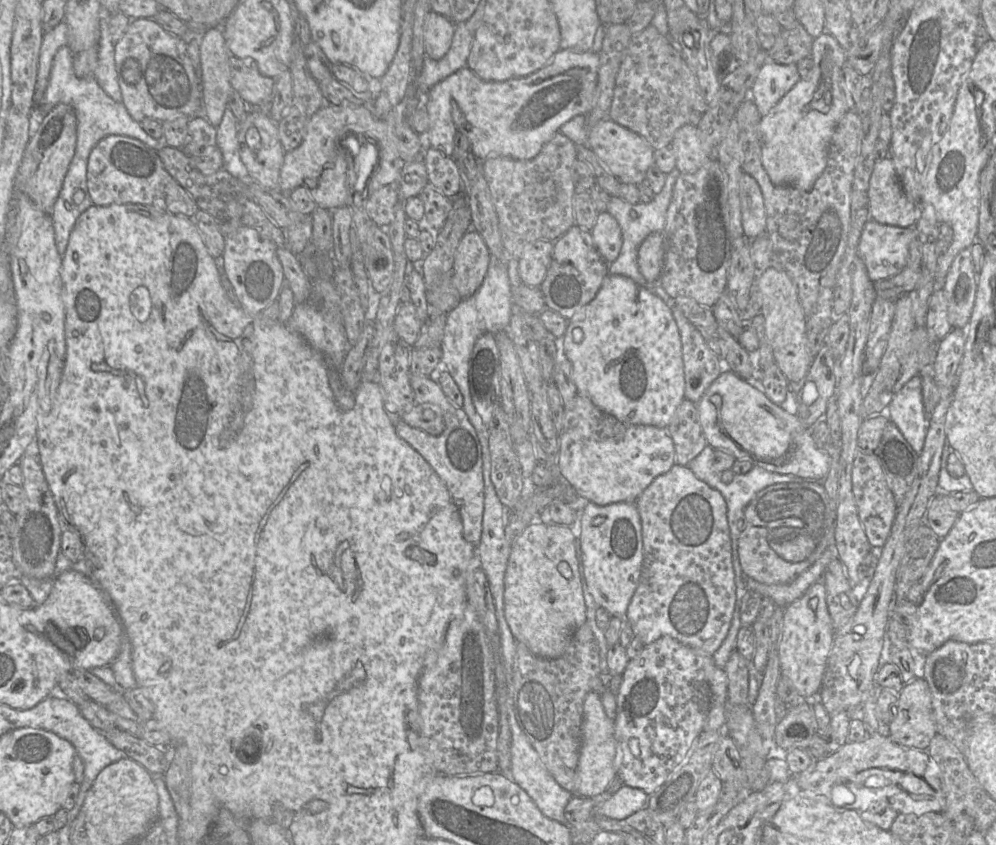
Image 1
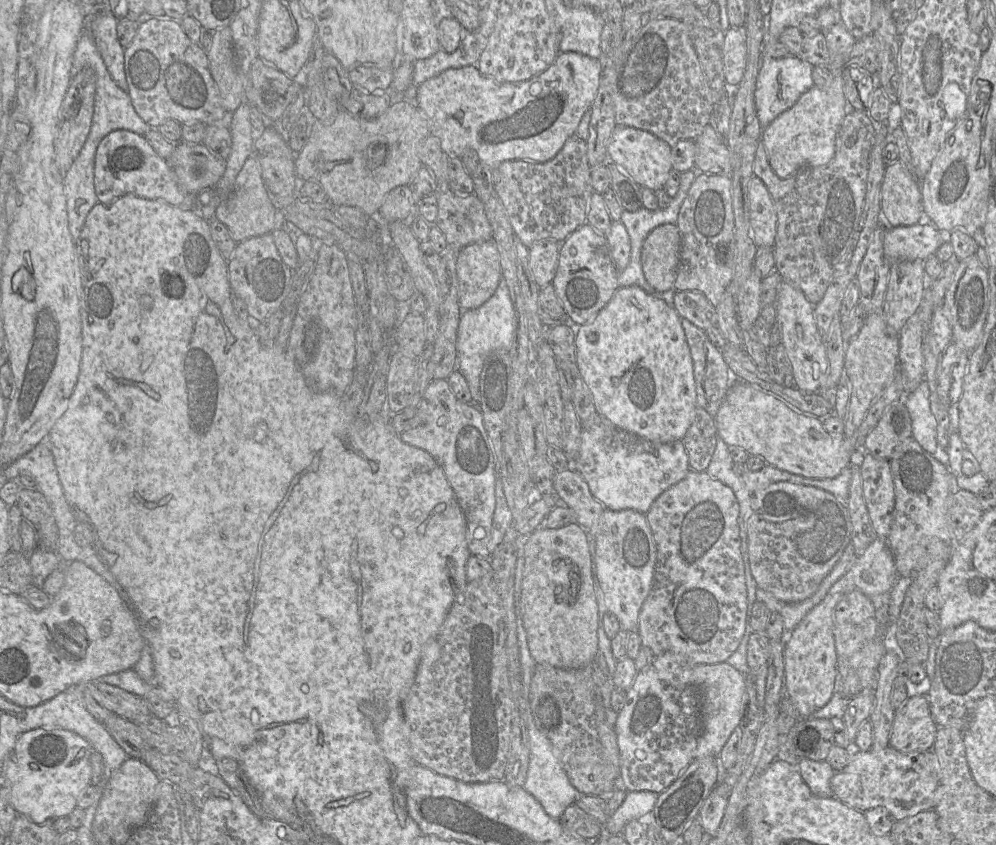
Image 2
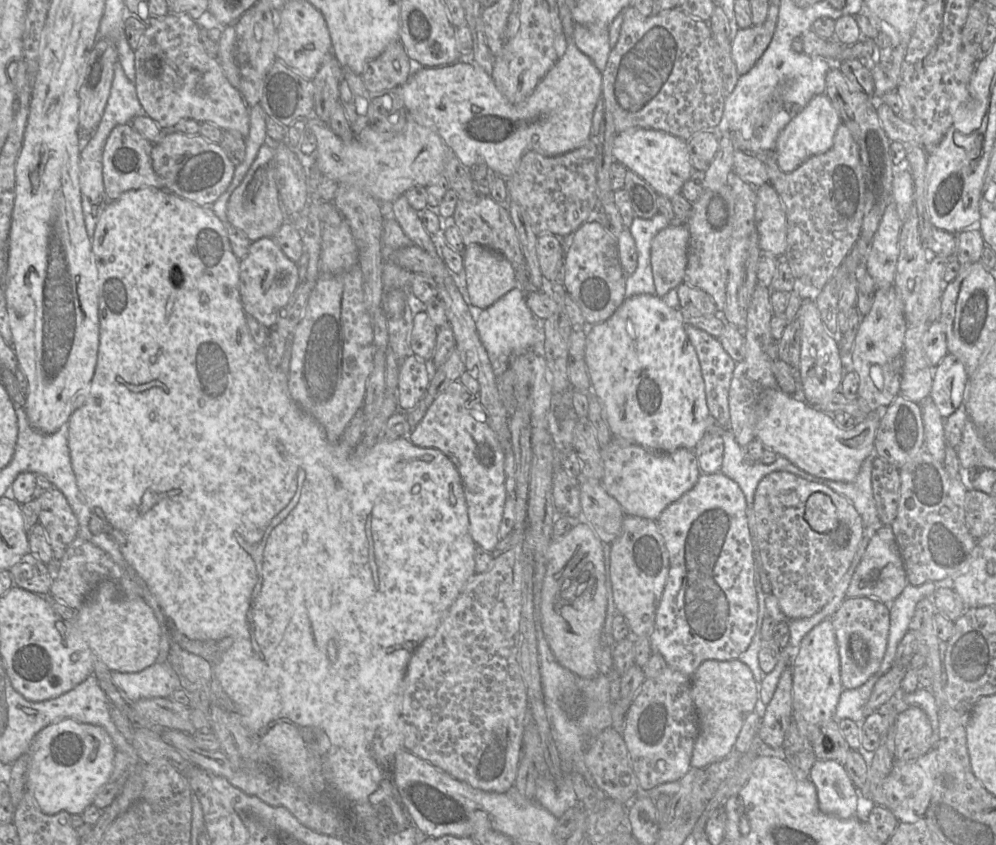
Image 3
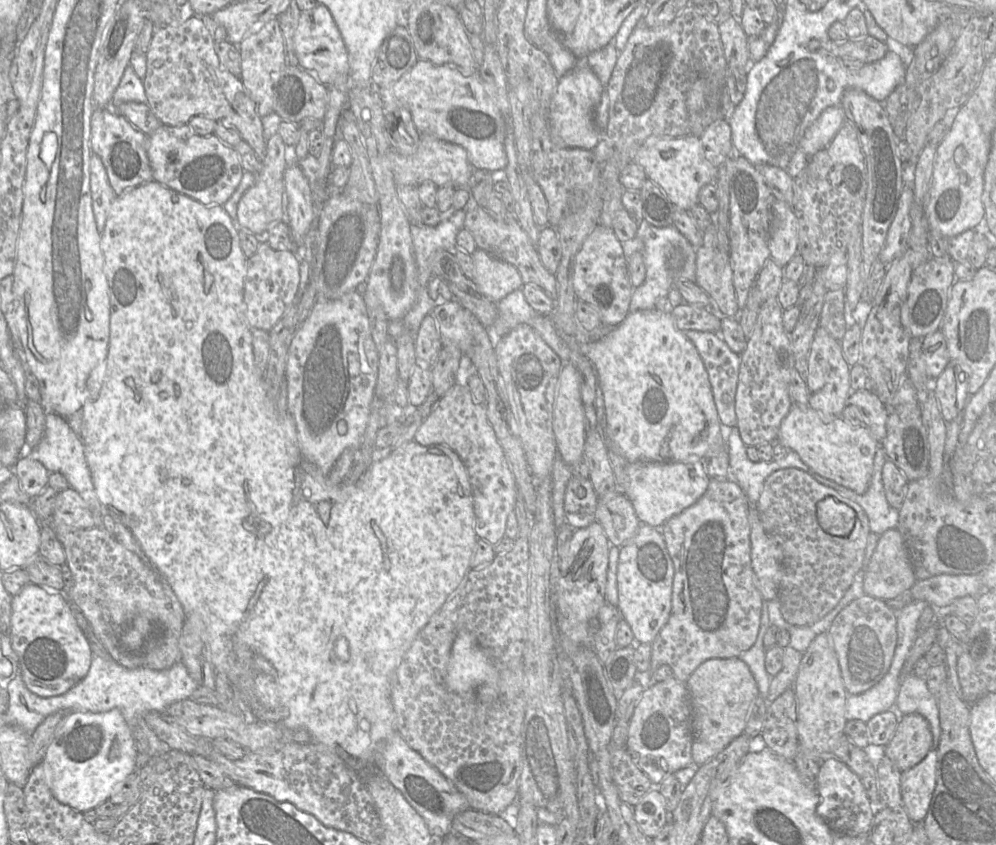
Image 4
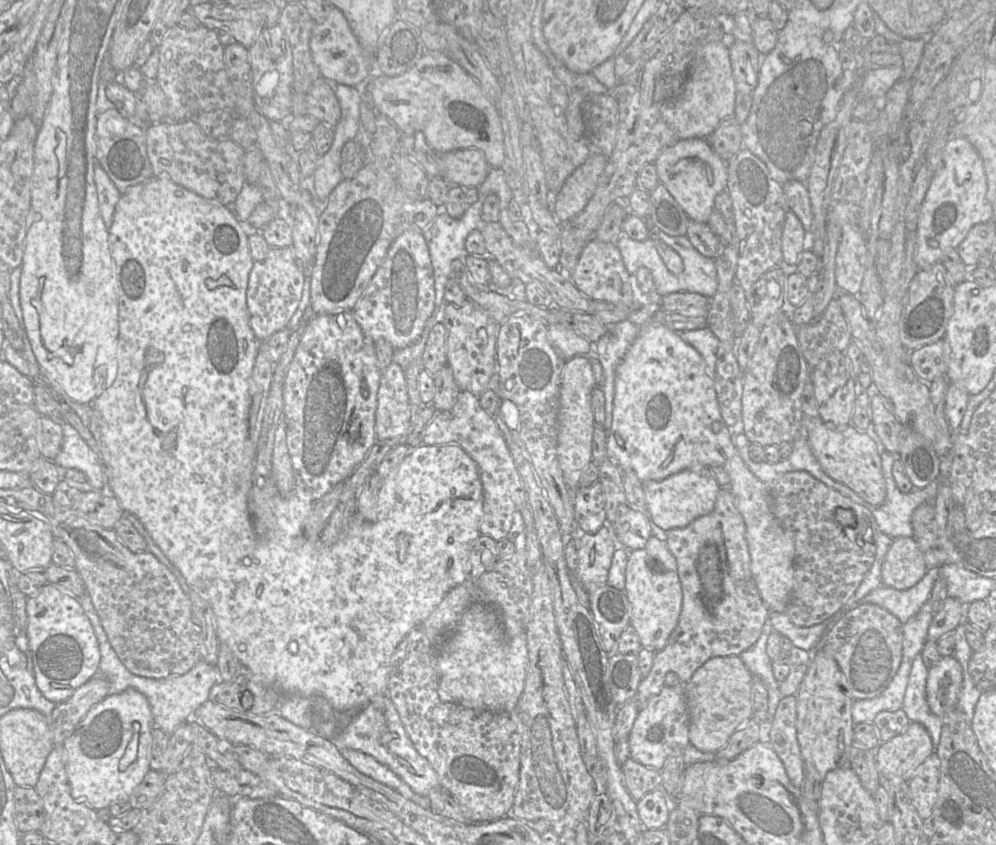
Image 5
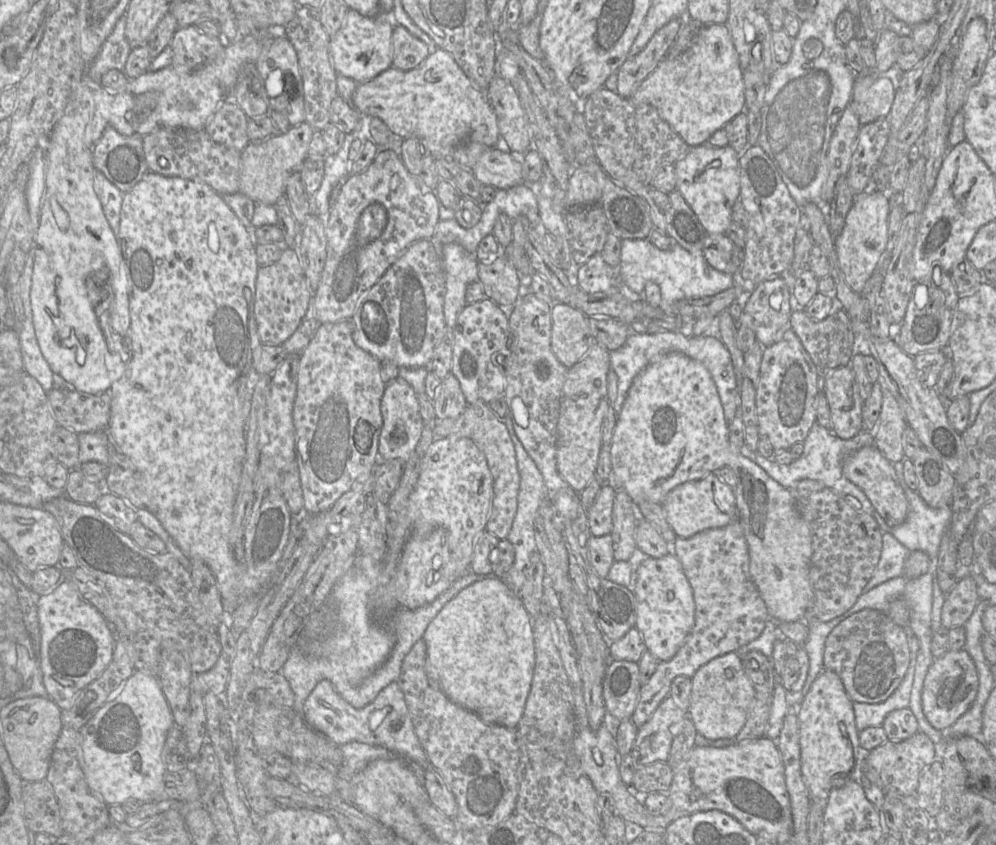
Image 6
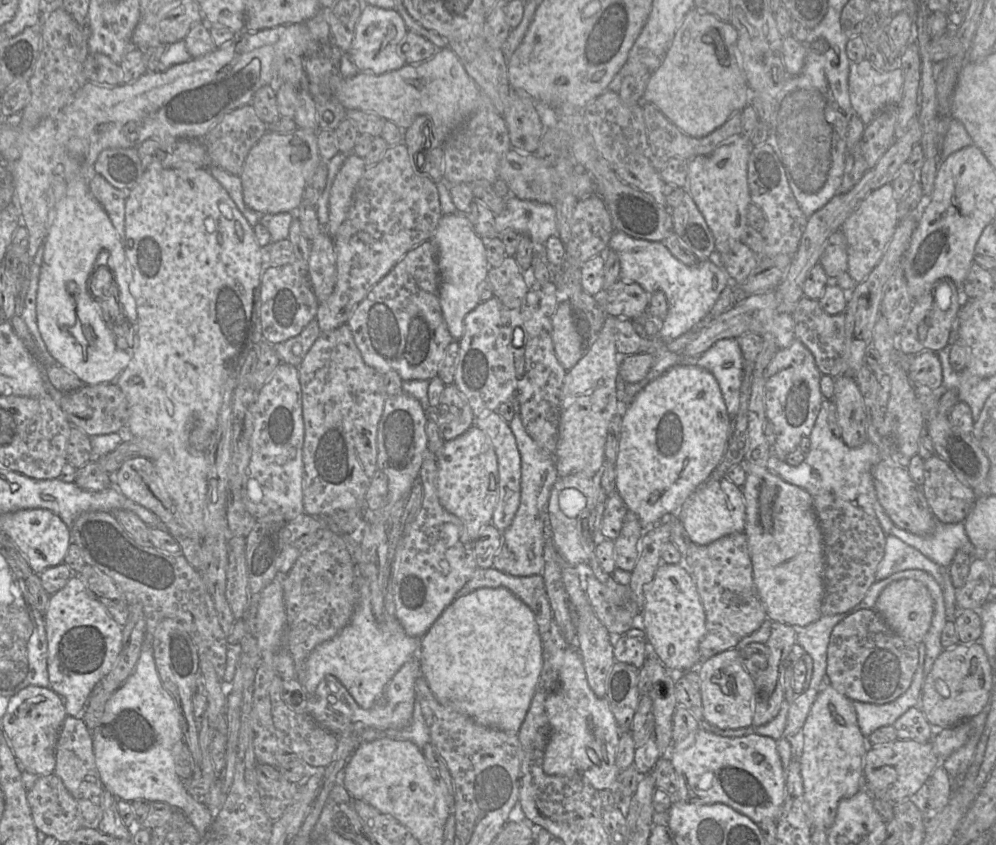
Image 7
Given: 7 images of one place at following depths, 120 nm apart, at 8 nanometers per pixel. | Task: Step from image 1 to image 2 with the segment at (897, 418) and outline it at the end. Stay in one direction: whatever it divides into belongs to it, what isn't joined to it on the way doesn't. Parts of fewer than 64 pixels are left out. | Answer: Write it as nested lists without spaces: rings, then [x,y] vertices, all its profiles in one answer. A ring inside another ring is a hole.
[[[923,380],[918,388],[903,398],[912,423],[912,437],[924,451],[933,455],[937,450],[937,423],[930,408],[929,388]]]

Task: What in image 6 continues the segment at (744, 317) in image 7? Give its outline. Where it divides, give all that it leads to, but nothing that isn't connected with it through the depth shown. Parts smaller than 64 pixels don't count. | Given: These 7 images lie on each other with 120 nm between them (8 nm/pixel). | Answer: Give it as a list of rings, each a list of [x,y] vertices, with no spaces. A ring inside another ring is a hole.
[[[791,272],[780,274],[773,280],[765,280],[758,284],[747,301],[743,313],[751,316],[757,341],[768,347],[782,339],[785,330],[790,326],[791,296],[795,276]]]

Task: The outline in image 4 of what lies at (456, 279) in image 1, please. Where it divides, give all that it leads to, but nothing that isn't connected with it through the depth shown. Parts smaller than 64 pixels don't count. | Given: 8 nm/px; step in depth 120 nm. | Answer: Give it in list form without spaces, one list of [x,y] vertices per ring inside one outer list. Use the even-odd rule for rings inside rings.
[[[479,248],[471,253],[471,257],[474,266],[472,280],[492,302],[498,302],[507,294],[523,287],[521,275],[512,264]]]

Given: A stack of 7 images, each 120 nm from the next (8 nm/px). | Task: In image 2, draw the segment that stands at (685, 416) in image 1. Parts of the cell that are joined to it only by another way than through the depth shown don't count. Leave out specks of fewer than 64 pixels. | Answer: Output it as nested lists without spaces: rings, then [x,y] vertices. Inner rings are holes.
[[[697,406],[694,419],[681,440],[688,454],[690,470],[706,471],[718,440],[714,418],[702,407]]]

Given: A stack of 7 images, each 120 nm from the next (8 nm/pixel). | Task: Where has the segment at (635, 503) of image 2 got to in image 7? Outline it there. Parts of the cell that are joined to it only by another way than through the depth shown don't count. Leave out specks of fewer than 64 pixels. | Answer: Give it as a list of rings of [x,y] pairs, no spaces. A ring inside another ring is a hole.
[[[726,477],[719,480],[708,478],[686,499],[676,515],[692,543],[707,545],[723,536],[744,532],[746,507],[741,488]]]

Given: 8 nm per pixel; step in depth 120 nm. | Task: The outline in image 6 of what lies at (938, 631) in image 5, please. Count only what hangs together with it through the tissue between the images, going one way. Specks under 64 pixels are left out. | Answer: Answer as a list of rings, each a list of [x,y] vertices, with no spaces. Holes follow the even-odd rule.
[[[969,574],[964,575],[954,589],[946,595],[941,613],[942,627],[948,630],[962,627],[979,602],[975,580]]]

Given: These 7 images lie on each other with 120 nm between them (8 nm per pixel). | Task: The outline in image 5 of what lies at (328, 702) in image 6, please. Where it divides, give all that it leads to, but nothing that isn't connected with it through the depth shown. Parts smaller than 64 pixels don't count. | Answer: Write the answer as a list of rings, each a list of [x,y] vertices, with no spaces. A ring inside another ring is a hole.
[[[388,694],[374,697],[336,733],[332,741],[342,748],[357,750],[372,756],[404,781],[413,792],[421,796],[427,797],[432,789],[440,786],[437,774],[430,763],[415,749]]]

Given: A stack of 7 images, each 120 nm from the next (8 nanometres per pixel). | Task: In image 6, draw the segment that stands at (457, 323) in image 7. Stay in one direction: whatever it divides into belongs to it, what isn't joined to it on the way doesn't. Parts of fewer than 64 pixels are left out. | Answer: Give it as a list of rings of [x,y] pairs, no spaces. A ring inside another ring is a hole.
[[[454,242],[443,245],[441,260],[445,273],[444,319],[447,327],[453,329],[459,313],[467,305],[467,286],[478,280],[478,260]]]

